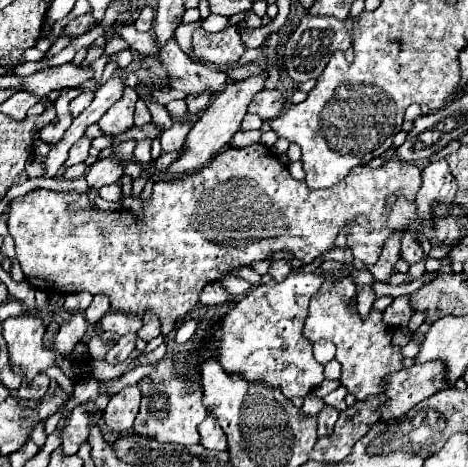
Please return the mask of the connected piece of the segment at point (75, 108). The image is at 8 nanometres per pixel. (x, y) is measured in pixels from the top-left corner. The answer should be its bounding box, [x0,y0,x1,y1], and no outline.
[69,91,93,117]

